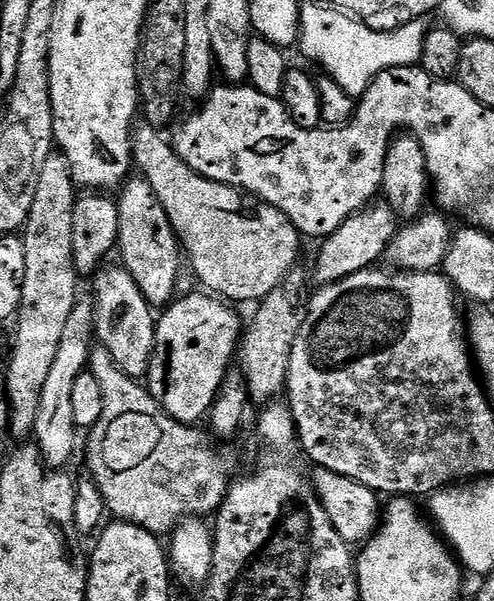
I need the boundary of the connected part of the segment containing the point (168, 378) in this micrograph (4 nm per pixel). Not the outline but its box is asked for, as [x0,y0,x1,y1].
[147,292,243,424]

